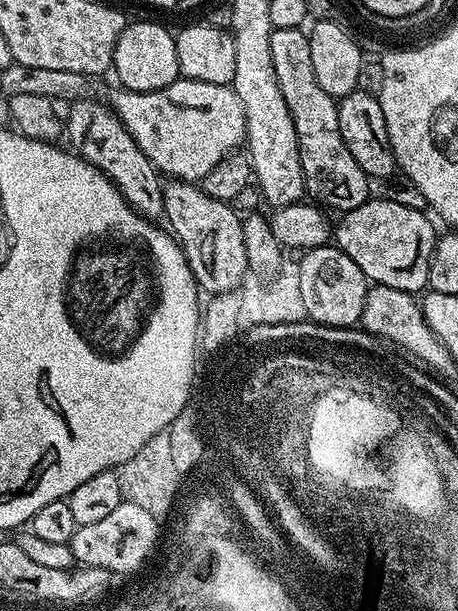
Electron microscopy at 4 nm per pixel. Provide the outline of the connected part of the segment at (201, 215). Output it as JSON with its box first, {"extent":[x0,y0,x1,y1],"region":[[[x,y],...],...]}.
{"extent":[163,179,248,296],"region":[[[173,179],[163,185],[163,210],[164,218],[168,220],[168,227],[176,238],[177,242],[183,248],[184,255],[187,258],[191,274],[195,276],[197,287],[207,295],[213,296],[226,292],[235,291],[238,284],[243,280],[244,274],[247,275],[248,261],[246,260],[245,237],[242,236],[241,215],[236,214],[227,201],[218,200],[210,197],[203,187],[192,185],[188,180]]]}

